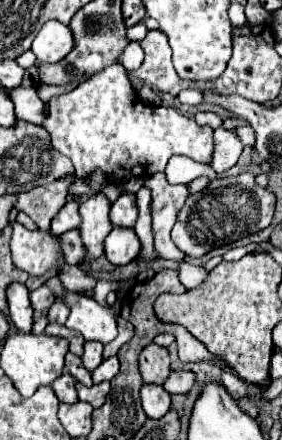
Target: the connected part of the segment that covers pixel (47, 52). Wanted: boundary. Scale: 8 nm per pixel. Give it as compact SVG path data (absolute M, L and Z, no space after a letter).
M46 21L32 43L32 53L42 63L58 63L72 49L74 49L72 31L68 25L62 25L58 21Z

